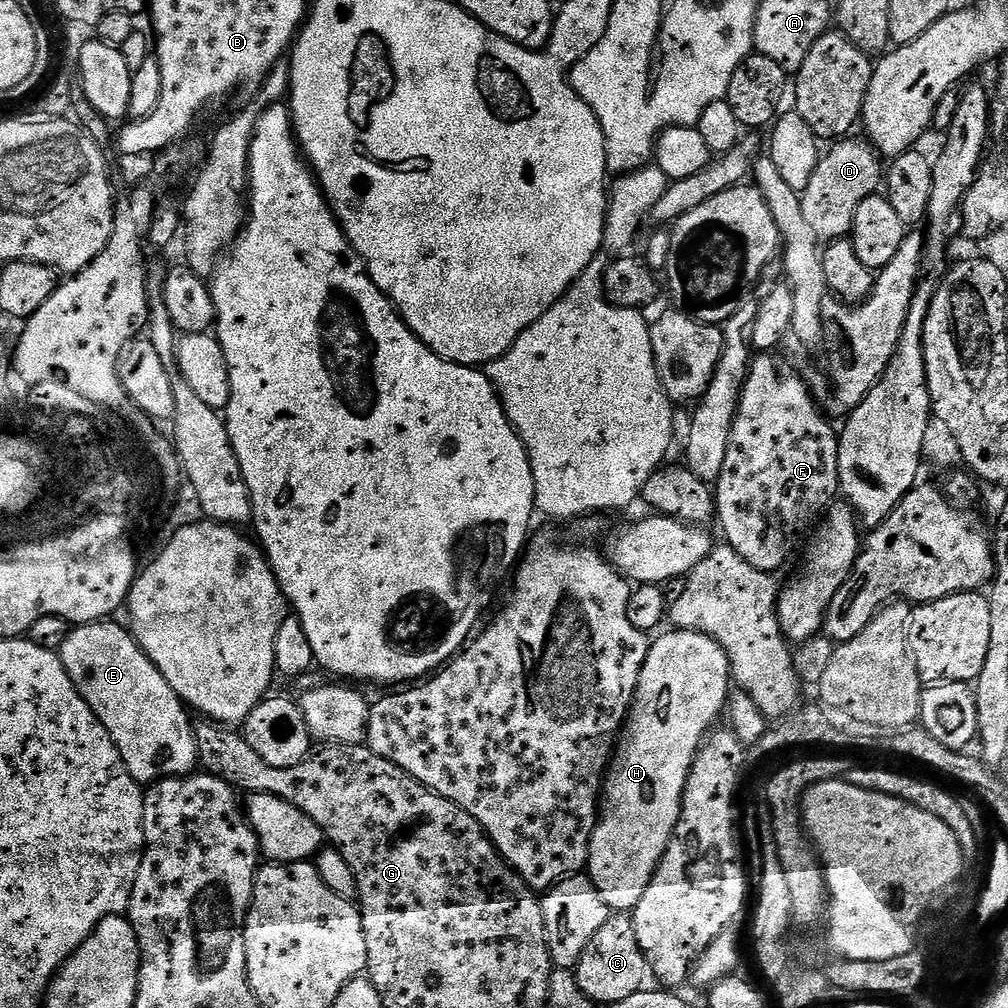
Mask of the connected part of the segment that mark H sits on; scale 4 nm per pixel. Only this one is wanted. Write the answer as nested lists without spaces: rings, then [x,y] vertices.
[[[669,631],[665,636],[657,635],[648,649],[632,707],[628,709],[628,719],[620,729],[604,778],[602,803],[588,851],[586,875],[598,894],[602,894],[609,909],[618,912],[631,913],[638,906],[638,898],[642,898],[656,873],[656,865],[663,858],[676,823],[680,821],[680,803],[696,752],[717,723],[715,720],[719,718],[720,711],[721,714],[725,711],[730,695],[732,672],[722,645],[704,633]]]

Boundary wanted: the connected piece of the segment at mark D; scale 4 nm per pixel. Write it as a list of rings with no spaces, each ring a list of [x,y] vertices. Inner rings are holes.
[[[844,138],[833,143],[829,147],[832,149],[821,155],[810,178],[810,186],[806,186],[800,198],[802,214],[820,242],[845,239],[851,233],[858,206],[862,206],[864,199],[873,195],[879,189],[876,187],[882,184],[882,160],[876,149],[863,139],[852,139]]]

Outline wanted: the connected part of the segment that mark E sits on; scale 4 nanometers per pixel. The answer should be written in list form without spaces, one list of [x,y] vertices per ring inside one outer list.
[[[97,622],[94,624],[82,624],[73,627],[68,633],[66,642],[58,649],[60,653],[60,661],[68,668],[68,672],[72,675],[72,681],[76,684],[76,688],[82,694],[82,698],[96,712],[96,717],[102,722],[102,726],[106,726],[106,730],[110,734],[112,741],[118,746],[118,754],[122,754],[122,762],[126,766],[126,770],[141,786],[151,786],[157,780],[169,780],[172,776],[190,776],[197,771],[198,761],[196,758],[196,729],[194,720],[191,720],[189,709],[186,707],[179,694],[170,686],[170,682],[166,682],[166,678],[158,670],[158,666],[154,666],[154,662],[142,650],[142,646],[136,641],[135,636],[127,627],[124,628],[120,624],[112,624],[116,622]]]

